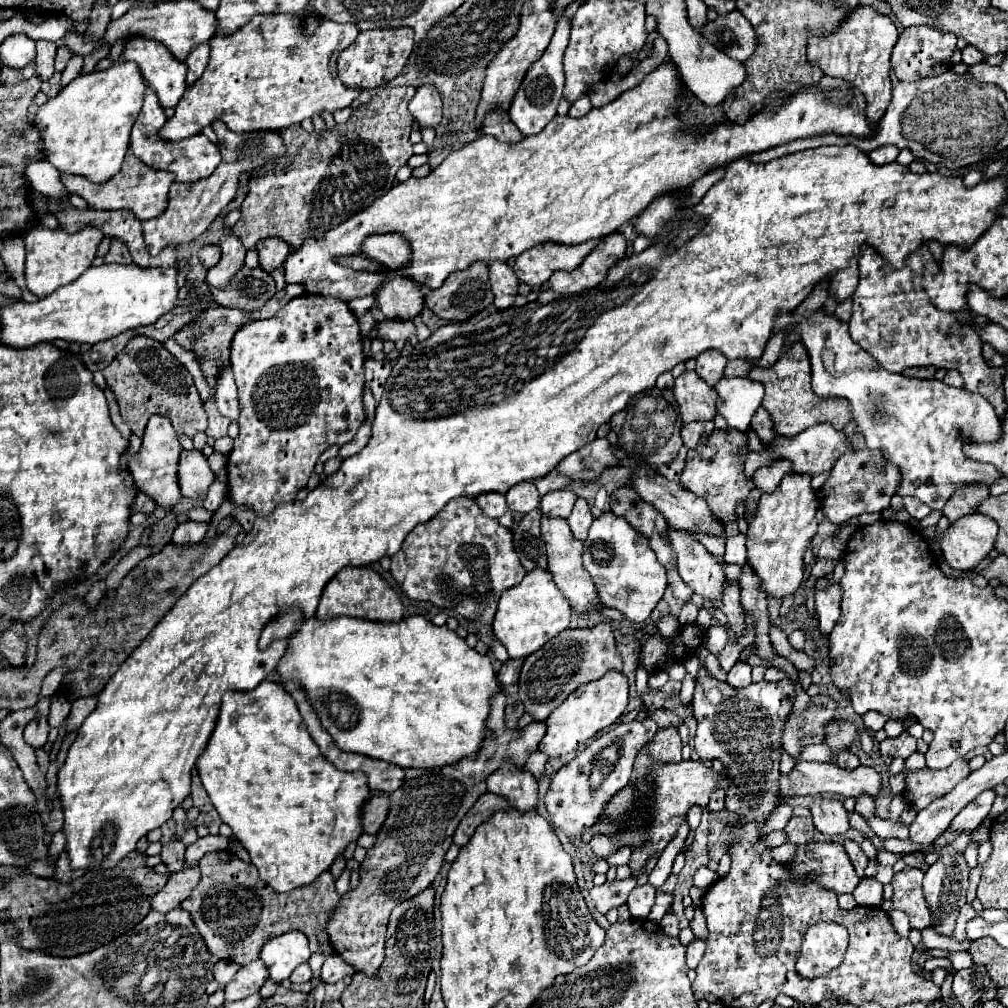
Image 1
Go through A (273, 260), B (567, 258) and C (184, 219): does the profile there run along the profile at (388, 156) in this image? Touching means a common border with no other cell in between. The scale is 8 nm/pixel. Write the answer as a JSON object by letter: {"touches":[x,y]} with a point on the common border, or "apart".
{"A":{"touches":[276,237]},"B":"apart","C":{"touches":[273,157]}}

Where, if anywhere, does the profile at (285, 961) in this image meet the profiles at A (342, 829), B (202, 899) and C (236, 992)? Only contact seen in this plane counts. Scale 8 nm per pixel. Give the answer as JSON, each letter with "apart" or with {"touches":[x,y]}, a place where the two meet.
{"A":"apart","B":{"touches":[284,933]},"C":{"touches":[266,967]}}

